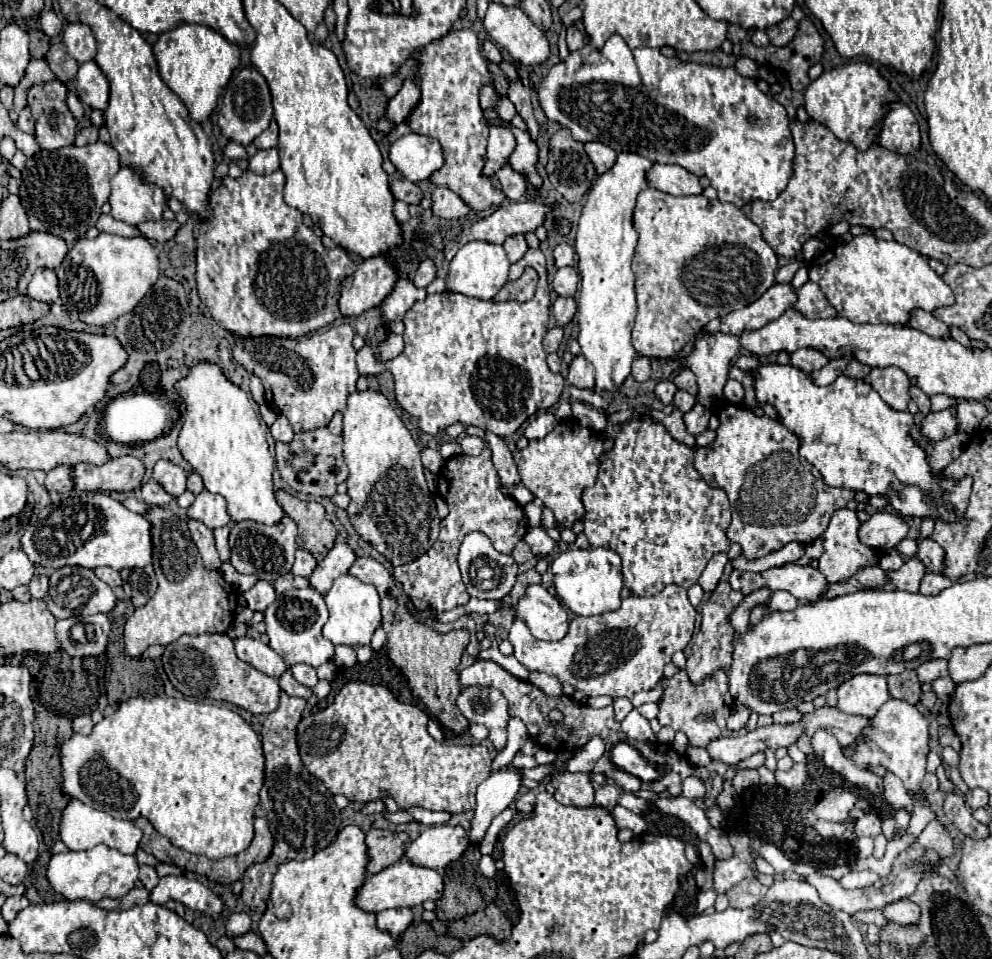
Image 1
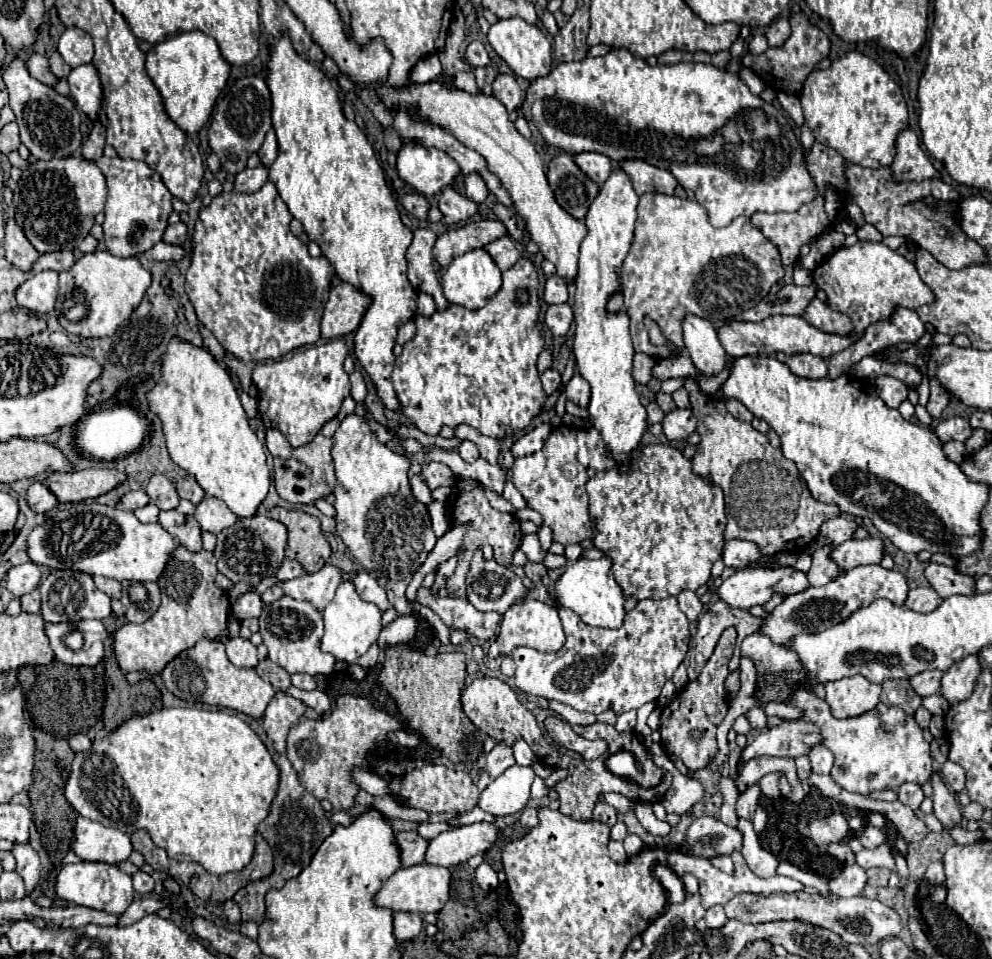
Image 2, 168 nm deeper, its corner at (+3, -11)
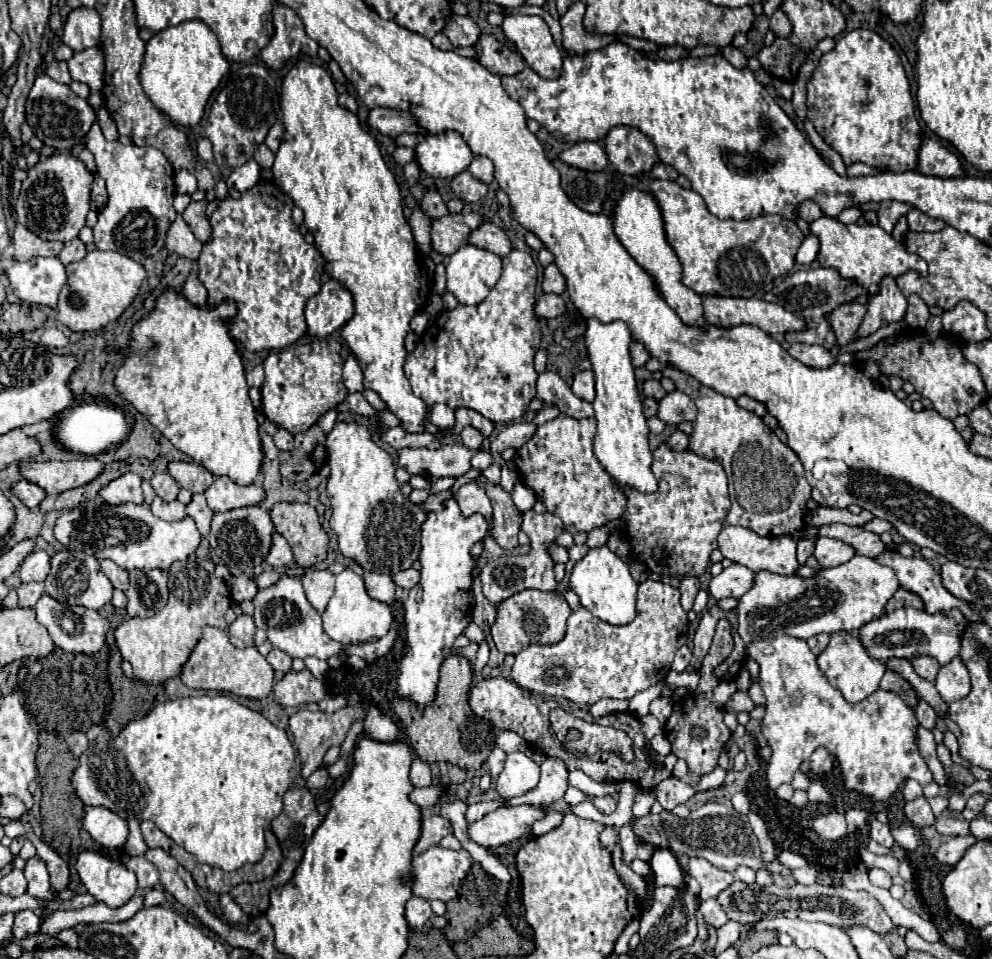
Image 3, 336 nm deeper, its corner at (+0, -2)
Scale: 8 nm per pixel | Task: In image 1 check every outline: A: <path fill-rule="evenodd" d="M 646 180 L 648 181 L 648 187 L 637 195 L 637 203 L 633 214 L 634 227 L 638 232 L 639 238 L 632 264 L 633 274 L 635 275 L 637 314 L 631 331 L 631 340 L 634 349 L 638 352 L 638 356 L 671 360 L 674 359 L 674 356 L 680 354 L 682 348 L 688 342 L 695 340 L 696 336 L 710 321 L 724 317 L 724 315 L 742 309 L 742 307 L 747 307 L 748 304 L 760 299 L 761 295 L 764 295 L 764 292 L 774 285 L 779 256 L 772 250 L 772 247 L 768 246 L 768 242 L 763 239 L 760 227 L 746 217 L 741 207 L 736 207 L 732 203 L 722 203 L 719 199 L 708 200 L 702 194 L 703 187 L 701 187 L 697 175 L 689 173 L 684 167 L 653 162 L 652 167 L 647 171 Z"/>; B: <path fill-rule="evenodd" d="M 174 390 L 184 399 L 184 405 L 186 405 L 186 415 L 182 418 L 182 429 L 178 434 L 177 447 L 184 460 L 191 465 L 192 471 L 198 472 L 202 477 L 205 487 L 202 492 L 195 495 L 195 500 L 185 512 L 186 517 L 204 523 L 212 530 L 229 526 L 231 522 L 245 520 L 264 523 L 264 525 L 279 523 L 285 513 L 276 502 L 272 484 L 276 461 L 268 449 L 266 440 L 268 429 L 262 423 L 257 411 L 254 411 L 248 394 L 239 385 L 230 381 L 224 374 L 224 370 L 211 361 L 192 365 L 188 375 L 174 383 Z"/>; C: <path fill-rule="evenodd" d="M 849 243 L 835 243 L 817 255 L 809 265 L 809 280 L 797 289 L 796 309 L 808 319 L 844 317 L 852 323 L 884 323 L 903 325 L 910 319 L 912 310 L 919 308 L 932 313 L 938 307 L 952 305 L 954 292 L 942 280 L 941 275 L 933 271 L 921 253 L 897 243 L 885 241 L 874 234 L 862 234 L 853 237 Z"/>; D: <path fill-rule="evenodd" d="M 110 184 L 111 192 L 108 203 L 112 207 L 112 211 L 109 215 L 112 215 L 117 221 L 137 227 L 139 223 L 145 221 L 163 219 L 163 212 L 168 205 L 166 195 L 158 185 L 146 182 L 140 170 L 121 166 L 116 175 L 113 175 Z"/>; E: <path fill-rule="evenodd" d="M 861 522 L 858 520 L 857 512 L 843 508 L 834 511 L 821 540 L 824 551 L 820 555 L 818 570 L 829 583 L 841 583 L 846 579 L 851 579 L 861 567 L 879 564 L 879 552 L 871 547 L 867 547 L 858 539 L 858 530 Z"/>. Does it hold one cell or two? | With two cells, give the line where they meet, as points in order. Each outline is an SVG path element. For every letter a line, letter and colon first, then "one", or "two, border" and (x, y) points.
A: two, border (648, 187), (658, 188), (674, 195), (701, 194)
B: two, border (205, 488), (219, 494), (225, 500), (226, 510), (231, 521)
C: two, border (808, 280), (812, 280), (819, 287), (825, 298), (835, 308), (837, 315)
D: one
E: one

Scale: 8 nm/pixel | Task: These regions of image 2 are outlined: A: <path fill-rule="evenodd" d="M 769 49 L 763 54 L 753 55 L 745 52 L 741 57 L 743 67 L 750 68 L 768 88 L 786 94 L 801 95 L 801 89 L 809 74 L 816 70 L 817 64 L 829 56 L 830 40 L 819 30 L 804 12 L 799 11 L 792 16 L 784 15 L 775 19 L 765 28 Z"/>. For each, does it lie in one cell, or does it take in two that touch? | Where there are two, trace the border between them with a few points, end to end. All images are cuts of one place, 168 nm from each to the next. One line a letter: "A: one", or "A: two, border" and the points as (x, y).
A: two, border (788, 16), (790, 34), (781, 45), (769, 47)

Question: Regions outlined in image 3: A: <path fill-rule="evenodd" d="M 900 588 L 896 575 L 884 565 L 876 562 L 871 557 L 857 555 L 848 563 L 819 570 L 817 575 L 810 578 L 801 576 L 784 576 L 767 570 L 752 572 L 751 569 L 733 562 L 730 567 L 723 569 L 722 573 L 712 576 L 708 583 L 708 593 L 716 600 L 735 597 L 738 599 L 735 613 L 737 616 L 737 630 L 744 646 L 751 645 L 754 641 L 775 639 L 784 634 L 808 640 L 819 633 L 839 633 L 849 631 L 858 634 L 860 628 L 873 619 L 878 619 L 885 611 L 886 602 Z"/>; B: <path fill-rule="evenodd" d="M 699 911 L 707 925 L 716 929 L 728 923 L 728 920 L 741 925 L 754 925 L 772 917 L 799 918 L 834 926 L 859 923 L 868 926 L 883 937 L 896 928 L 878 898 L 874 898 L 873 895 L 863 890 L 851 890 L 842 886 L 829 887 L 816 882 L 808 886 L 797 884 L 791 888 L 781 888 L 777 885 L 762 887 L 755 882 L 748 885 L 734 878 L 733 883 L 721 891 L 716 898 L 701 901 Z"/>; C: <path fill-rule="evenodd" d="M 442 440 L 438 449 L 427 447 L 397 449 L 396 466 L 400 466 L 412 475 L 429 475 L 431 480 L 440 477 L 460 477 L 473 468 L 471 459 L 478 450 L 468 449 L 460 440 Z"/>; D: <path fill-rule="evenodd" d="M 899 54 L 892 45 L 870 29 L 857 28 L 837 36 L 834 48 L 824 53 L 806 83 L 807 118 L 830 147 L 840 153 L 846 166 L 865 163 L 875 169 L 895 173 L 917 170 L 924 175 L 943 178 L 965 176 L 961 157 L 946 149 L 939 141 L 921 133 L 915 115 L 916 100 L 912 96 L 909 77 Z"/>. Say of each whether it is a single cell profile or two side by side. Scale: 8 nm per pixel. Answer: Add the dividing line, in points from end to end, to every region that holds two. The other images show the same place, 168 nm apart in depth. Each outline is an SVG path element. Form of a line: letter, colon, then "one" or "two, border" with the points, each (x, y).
A: two, border (755, 572), (751, 585), (740, 596), (736, 597)
B: two, border (714, 898), (721, 908), (729, 919)
C: one
D: two, border (923, 135), (917, 153), (917, 169)

